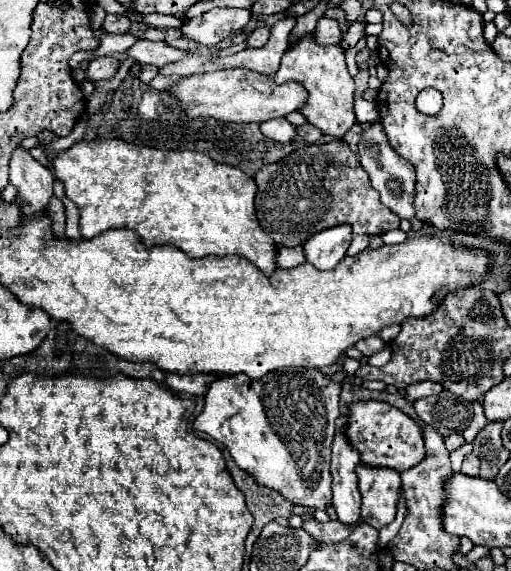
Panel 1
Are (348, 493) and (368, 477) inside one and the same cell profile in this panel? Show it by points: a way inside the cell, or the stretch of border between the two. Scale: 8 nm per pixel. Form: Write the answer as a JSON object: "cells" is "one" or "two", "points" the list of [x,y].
{"cells":"two","points":[[359,465],[356,468],[356,474],[358,477],[358,488],[362,497],[362,505],[360,508],[361,521]]}

